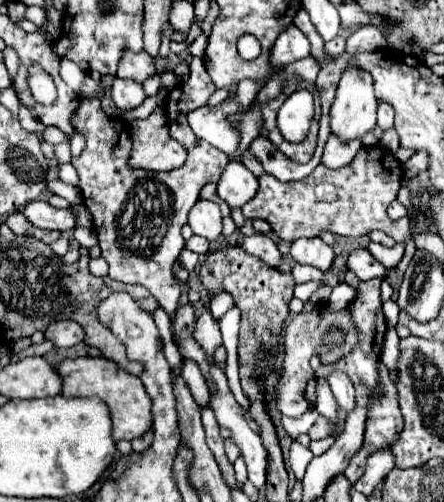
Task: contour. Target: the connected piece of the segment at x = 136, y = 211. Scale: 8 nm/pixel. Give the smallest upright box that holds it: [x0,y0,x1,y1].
[70,57,230,315]

